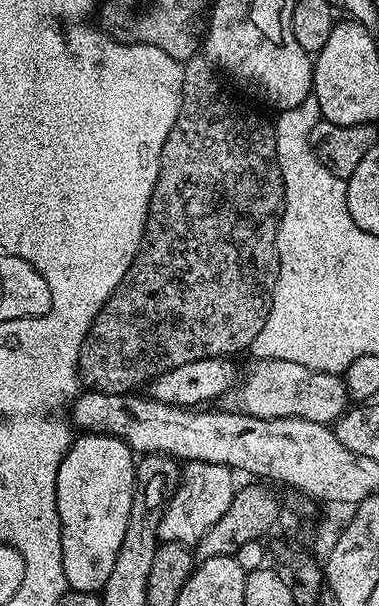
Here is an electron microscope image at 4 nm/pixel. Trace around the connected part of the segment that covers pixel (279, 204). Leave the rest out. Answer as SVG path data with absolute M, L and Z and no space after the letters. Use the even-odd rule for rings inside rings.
M198 56L190 58L184 63L181 72L181 107L177 113L175 124L171 128L171 132L167 136L167 140L163 144L163 152L161 153L161 163L159 164L159 176L155 180L155 188L151 192L151 200L149 201L149 211L147 212L147 220L145 221L145 237L141 239L141 247L137 249L135 260L131 264L131 268L127 268L127 272L122 276L121 283L109 292L109 299L101 306L101 311L95 316L95 320L91 324L91 328L87 332L87 336L83 340L83 348L79 352L79 364L77 369L79 377L86 387L90 390L98 390L104 394L127 394L136 391L138 388L144 387L150 378L159 376L163 372L167 372L171 368L179 368L179 364L191 364L191 360L207 360L208 358L228 358L237 356L240 350L248 351L253 345L255 336L259 336L259 332L263 328L263 324L269 315L269 309L273 303L273 293L275 292L275 284L279 280L279 252L277 251L277 233L279 232L279 224L281 217L285 211L285 185L283 184L283 176L279 168L279 160L277 159L277 149L275 148L275 140L277 139L277 127L272 121L269 122L261 114L256 114L253 110L248 110L241 102L236 102L231 95L225 91L225 86L220 82L218 71L214 69L208 58Z

